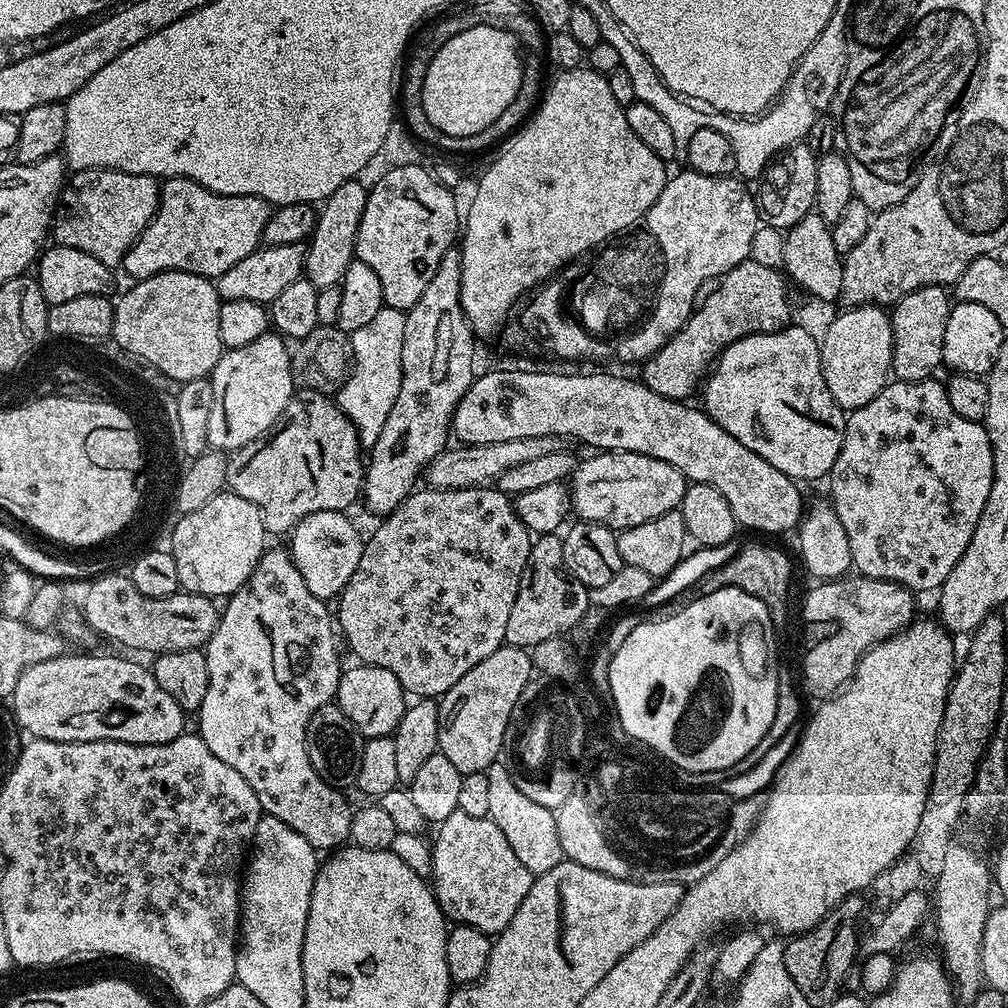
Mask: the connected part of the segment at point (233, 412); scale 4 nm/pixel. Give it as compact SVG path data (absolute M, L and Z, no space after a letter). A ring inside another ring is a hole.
M269 330L262 338L254 338L250 346L221 352L210 377L214 386L214 407L210 410L209 449L234 453L266 435L274 422L278 422L294 395L293 353L288 352L287 346L285 337Z

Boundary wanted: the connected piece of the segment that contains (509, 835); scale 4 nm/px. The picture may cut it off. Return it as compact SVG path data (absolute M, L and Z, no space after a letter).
M497 762L488 768L488 801L490 810L488 819L502 830L506 842L510 842L510 850L518 857L518 862L530 870L533 877L546 874L546 870L554 870L561 860L565 859L562 850L562 842L558 842L558 826L556 825L556 813L548 806L538 806L531 798L526 798L518 786L514 786L514 778L506 770L503 762Z

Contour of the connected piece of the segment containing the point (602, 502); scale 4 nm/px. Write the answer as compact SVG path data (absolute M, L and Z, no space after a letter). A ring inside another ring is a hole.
M601 452L589 460L581 459L570 477L570 508L581 521L592 520L607 528L619 530L642 526L658 514L675 512L680 507L686 481L670 462L650 458L637 452Z

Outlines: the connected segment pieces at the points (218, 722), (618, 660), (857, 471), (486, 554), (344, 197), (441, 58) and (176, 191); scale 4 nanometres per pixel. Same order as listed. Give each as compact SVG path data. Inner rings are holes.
M269 547L260 557L258 566L254 566L247 584L242 585L233 596L227 597L225 604L228 605L223 605L220 621L214 634L202 649L206 658L206 670L210 670L210 682L206 686L206 698L202 698L202 706L198 713L198 719L200 719L198 735L206 742L206 746L210 746L210 754L214 754L214 758L222 758L222 762L226 762L226 766L238 770L238 774L242 774L242 778L246 778L246 782L250 782L250 790L254 790L254 794L258 794L261 813L278 818L278 822L286 822L286 826L290 826L290 830L298 830L298 834L302 834L302 838L306 838L306 842L310 842L310 846L314 849L339 849L350 837L353 805L348 805L348 800L344 797L347 795L341 789L331 788L325 780L318 778L314 766L310 766L310 754L306 754L306 726L310 722L314 710L335 701L342 671L340 656L336 653L338 636L334 631L333 613L332 616L328 613L329 605L325 601L310 594L310 586L306 586L306 582L302 582L302 574L298 574L298 566L294 566L292 553L287 547Z
M722 588L714 590L705 596L697 595L685 608L677 610L673 616L664 616L661 620L645 619L642 624L634 626L626 642L618 646L616 652L611 653L607 661L609 668L610 690L616 691L616 704L618 706L618 718L626 730L626 734L632 737L635 743L640 744L648 740L649 746L655 746L658 754L672 756L675 764L684 764L684 768L697 772L727 773L728 768L735 763L741 763L746 754L750 754L758 745L763 736L770 730L774 720L775 707L778 706L778 676L782 671L782 665L776 661L776 632L772 629L774 619L772 611L753 594L738 588Z
M936 378L889 382L877 396L866 402L866 406L851 409L847 413L842 450L832 467L831 480L830 499L838 519L842 521L842 527L846 530L846 538L850 538L853 569L862 576L900 584L916 594L928 592L931 588L933 591L939 589L950 574L950 570L954 570L958 558L962 558L966 546L970 546L970 538L974 538L978 518L982 518L982 510L986 510L986 498L990 498L990 486L994 482L994 454L990 434L981 421L962 418L962 414L954 411L954 406L950 406L950 398L946 394L944 384L936 381Z
M481 486L479 488L433 488L425 487L425 492L421 490L413 491L412 495L406 497L393 512L387 513L383 517L384 520L372 532L372 537L367 537L364 549L362 550L362 559L358 562L358 570L354 570L354 575L350 577L350 582L346 582L346 586L341 590L338 603L340 603L340 616L338 612L338 628L342 633L342 640L348 643L348 648L357 657L359 663L372 664L375 668L385 668L390 670L390 674L394 674L394 678L398 678L398 682L404 687L405 693L411 694L416 698L439 698L447 694L450 686L454 686L454 682L458 682L458 678L462 678L462 674L466 674L466 670L474 670L474 666L478 666L478 662L482 658L490 658L490 654L494 654L494 650L498 650L504 644L504 635L506 634L506 621L510 618L510 609L514 606L514 598L520 589L520 579L524 577L524 569L528 567L528 555L532 549L533 537L530 535L528 527L520 520L513 501L510 499L509 493L501 492L495 486Z
M357 179L347 180L342 182L342 186L338 186L338 190L334 190L334 194L330 194L327 200L319 205L316 228L312 231L306 244L302 273L303 279L309 280L318 290L339 284L346 274L346 266L350 266L350 262L356 259L356 235L358 234L358 226L362 222L362 210L366 210L367 197L368 189L362 187Z
M470 26L470 30L454 32L438 54L434 54L430 70L426 70L422 82L422 110L441 136L476 136L486 130L486 126L490 126L490 122L494 122L494 118L498 118L498 114L502 114L510 102L514 102L523 73L522 49L513 32L498 26Z
M185 176L167 177L160 190L158 210L144 233L136 239L132 249L124 255L122 272L132 276L133 281L145 280L163 272L189 272L209 278L226 274L230 266L238 266L242 258L254 254L261 247L266 222L273 211L273 205L257 196L223 196L206 190L206 186Z

